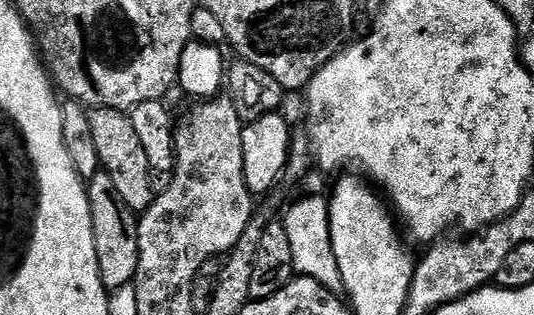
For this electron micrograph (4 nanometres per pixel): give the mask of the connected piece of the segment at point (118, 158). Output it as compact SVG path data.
M94 108L90 112L92 135L96 142L96 154L100 154L101 171L106 172L116 185L120 198L136 214L146 212L152 206L156 193L152 190L152 174L144 146L132 126L129 115L121 108Z

